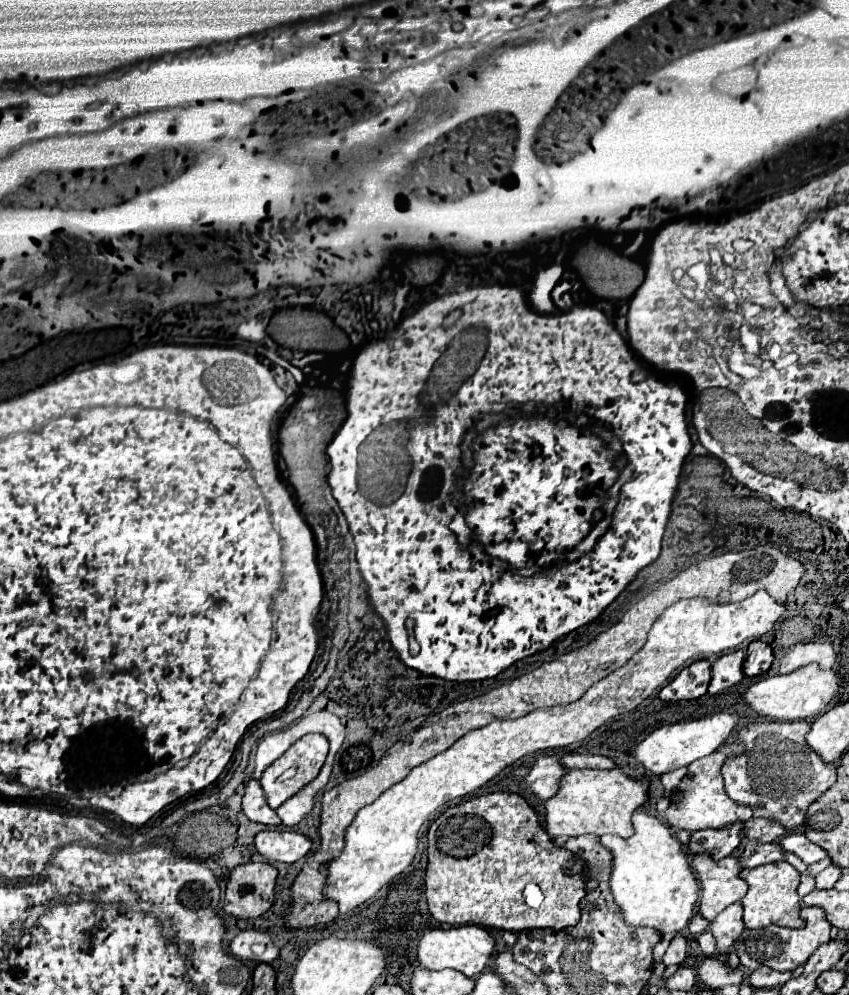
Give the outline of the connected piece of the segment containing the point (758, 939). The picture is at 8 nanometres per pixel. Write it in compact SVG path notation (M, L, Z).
M818 906L804 908L802 916L806 920L806 926L800 930L790 930L790 928L780 928L780 926L766 926L760 930L744 930L736 938L732 952L736 952L742 966L746 966L748 970L768 966L776 972L786 972L786 970L794 970L802 964L806 964L806 960L810 958L814 948L818 948L830 940L830 928L832 926L826 920L826 914L822 912L822 908L818 908Z

